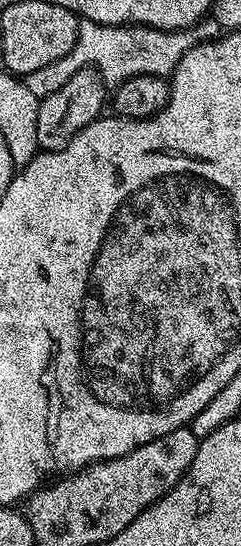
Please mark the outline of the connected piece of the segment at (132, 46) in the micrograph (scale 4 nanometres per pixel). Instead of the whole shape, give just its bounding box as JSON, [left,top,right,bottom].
[24,19,223,99]

